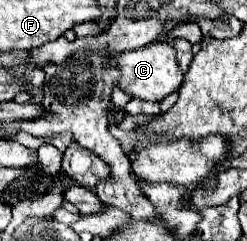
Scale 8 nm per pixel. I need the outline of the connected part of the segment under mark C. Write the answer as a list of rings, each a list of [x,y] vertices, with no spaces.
[[[155,42],[155,44],[149,44],[139,50],[117,54],[111,60],[111,66],[121,70],[119,86],[125,92],[129,92],[131,96],[141,98],[141,100],[157,100],[159,102],[165,96],[177,92],[177,88],[183,84],[183,78],[185,78],[185,74],[179,70],[179,64],[175,58],[175,48],[169,46],[167,42]]]

